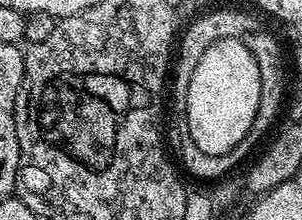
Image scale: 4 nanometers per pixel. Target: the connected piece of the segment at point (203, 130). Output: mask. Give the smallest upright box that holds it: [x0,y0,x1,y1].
[182,38,258,156]

